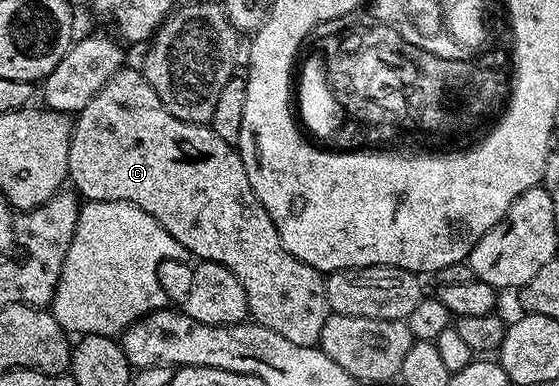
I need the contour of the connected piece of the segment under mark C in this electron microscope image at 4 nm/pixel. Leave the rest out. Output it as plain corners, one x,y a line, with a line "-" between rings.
123,69
116,72
104,85
104,89
100,89
100,93
96,93
96,97
92,97
92,101
88,101
88,105
84,105
84,109
78,112
73,120
73,125
74,132
68,149
68,169
70,170
68,179
71,184
74,182
73,190
83,200
92,203
96,201
124,201
144,209
144,213
148,213
148,217
156,217
156,221
160,221
162,228
182,246
183,252
190,254
191,251
195,255
193,258
198,261
224,265
224,269
228,269
228,273
232,273
232,277
236,277
240,281
240,285
244,285
244,297
248,301
248,315
253,322
272,329
272,333
280,333
280,337
292,341
292,345
313,347
317,344
320,333
324,329
324,321
332,314
326,296
326,281
323,272
292,257
292,253
288,253
288,249
284,249
284,245
280,241
280,233
276,229
272,217
268,217
264,205
258,200
248,181
244,161
238,156
235,144
224,141
224,137
216,137
216,133
209,125
185,123
172,117
172,113
168,113
164,109
160,97
156,97
156,89
152,89
152,85
148,85
146,76
138,69
134,69
134,71

